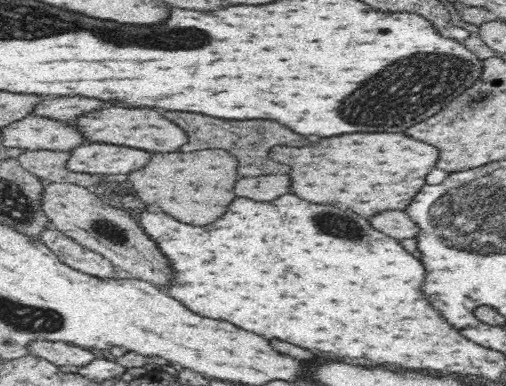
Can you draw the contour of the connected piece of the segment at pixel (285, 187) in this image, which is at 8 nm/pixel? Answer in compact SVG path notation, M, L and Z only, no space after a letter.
M260 175L260 177L238 179L234 183L236 197L248 197L258 201L270 201L288 191L290 191L290 181L286 175Z

